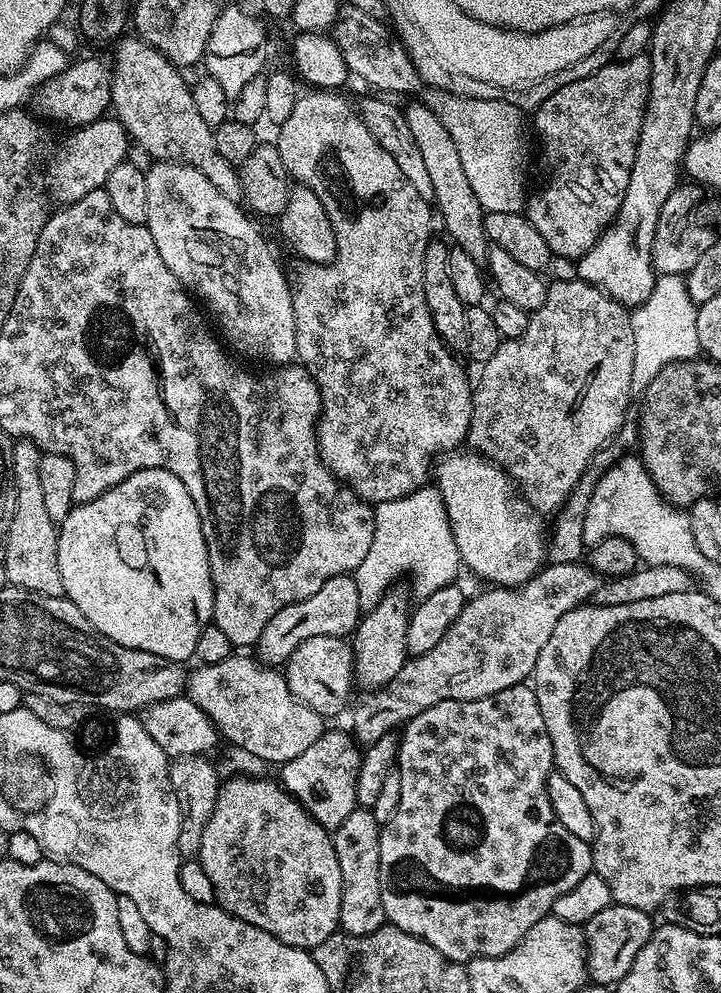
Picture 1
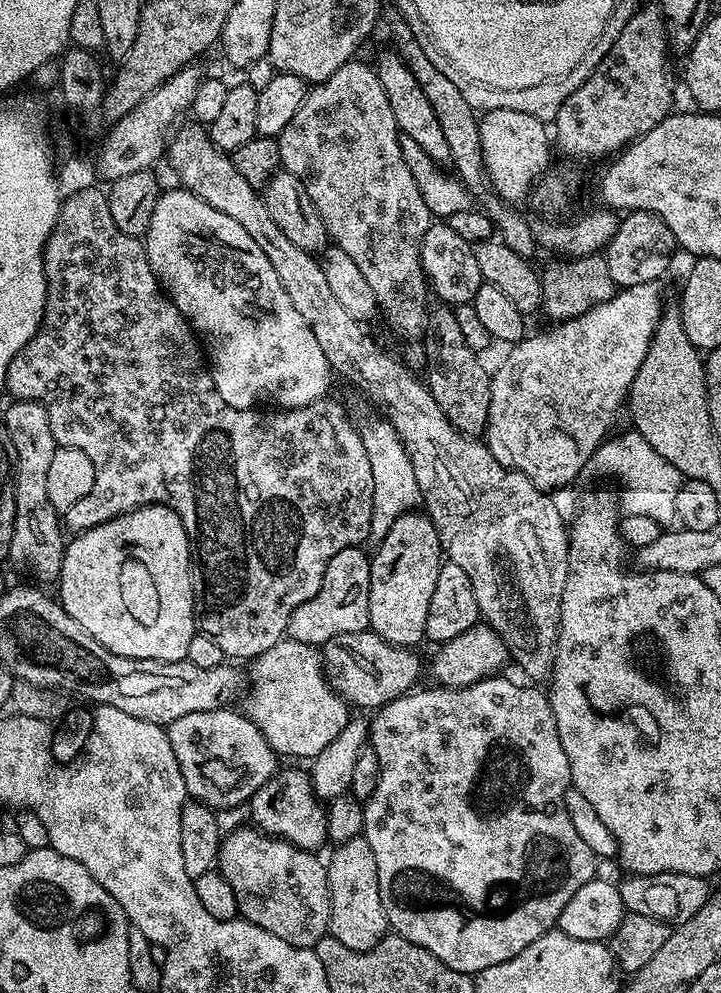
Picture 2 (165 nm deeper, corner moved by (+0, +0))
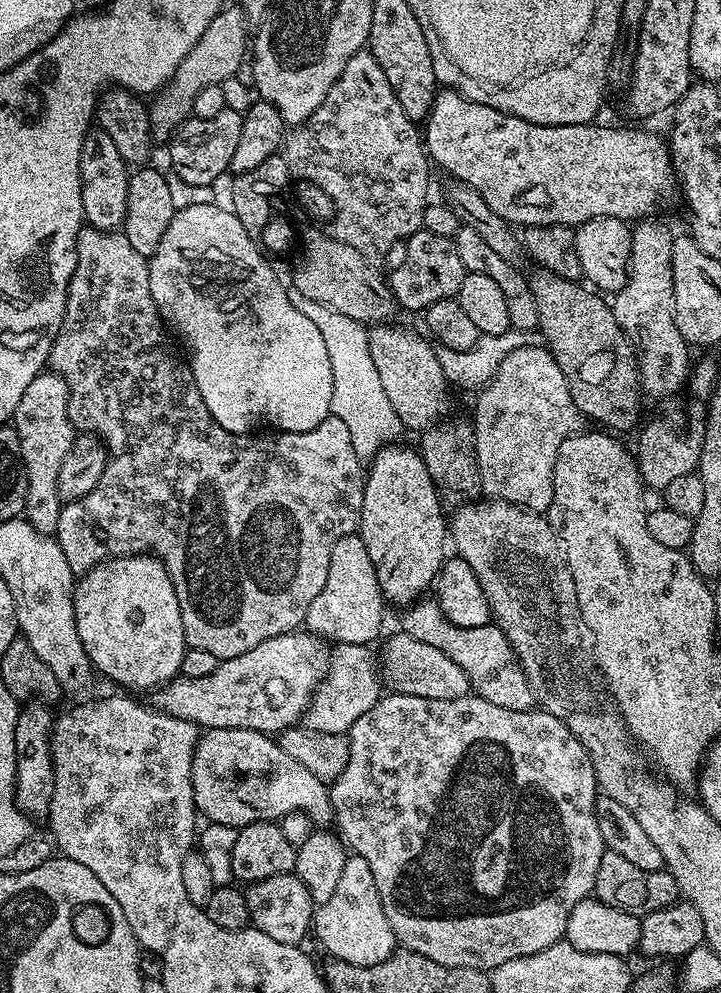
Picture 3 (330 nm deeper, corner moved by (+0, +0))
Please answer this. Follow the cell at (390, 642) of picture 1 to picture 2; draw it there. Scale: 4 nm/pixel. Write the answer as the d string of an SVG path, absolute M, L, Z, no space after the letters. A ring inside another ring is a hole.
M405 514L399 516L390 526L386 538L382 538L382 542L370 556L372 565L370 566L370 618L368 619L368 628L380 635L383 640L390 642L394 646L402 646L403 648L411 649L415 649L417 647L416 644L425 643L426 637L424 631L426 630L426 614L430 610L430 598L434 594L434 582L438 582L438 570L442 563L440 539L434 530L431 520L428 519L427 515L416 515L417 514Z

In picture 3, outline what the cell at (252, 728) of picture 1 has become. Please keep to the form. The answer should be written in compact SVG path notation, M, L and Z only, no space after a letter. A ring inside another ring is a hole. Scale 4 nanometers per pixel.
M338 644L331 649L330 659L328 661L328 673L325 674L324 680L316 687L316 693L312 696L312 701L308 704L308 711L302 717L303 727L321 732L322 734L345 735L378 702L382 695L382 676L378 671L378 660L372 657L373 649L367 644Z

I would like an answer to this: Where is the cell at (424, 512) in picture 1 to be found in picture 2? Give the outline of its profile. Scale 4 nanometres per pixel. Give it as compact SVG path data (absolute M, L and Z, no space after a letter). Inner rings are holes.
M373 414L369 420L359 421L362 446L366 446L366 458L370 458L370 470L374 470L374 506L367 543L378 546L399 516L411 513L421 503L418 478L414 478L414 466L410 466L410 454L398 438L394 426Z

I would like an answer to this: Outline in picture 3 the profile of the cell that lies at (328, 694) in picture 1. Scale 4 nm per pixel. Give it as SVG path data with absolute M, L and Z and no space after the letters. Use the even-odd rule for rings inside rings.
M403 630L396 633L384 644L384 660L382 656L382 676L393 693L401 696L417 696L418 698L438 698L453 700L469 695L470 685L462 666L450 662L442 650L434 650L434 646L426 646L426 642L418 642L418 638L410 638Z

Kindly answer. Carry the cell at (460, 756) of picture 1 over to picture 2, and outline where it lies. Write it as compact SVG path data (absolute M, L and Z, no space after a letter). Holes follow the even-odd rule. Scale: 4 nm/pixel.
M493 674L464 688L421 687L384 705L370 720L370 750L378 758L380 773L374 794L363 801L362 835L366 842L370 842L370 851L374 853L374 863L378 866L378 890L391 931L430 950L430 954L450 966L450 970L469 974L486 970L486 966L498 966L498 962L510 962L510 958L522 954L530 942L538 942L542 934L553 931L560 923L566 902L570 902L574 893L597 875L598 857L586 842L582 842L570 822L570 814L566 812L566 794L572 787L570 762L566 750L562 750L562 738L558 738L558 726L547 695L536 689L539 687L515 684L512 680L503 680L502 676Z

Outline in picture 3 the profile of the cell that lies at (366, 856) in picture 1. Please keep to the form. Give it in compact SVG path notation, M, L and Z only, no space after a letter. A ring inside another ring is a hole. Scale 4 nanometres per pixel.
M349 855L346 866L342 866L342 875L330 902L315 909L312 932L320 939L328 956L350 962L354 966L378 966L378 962L386 962L386 958L397 951L398 941L386 918L378 885L374 883L374 874L366 858Z

